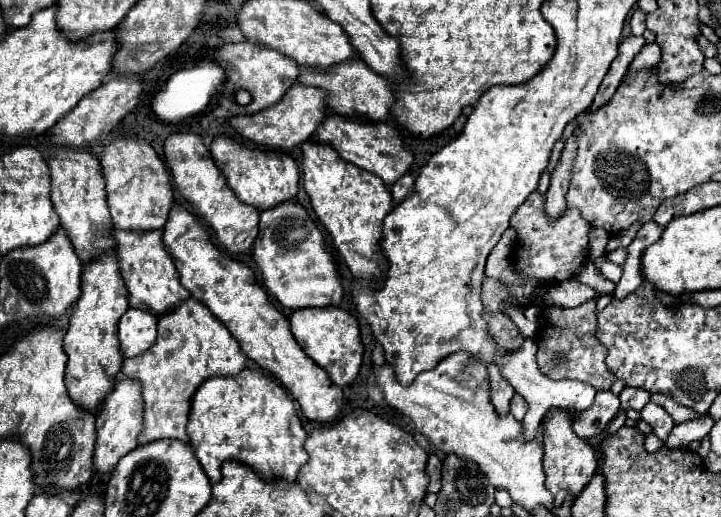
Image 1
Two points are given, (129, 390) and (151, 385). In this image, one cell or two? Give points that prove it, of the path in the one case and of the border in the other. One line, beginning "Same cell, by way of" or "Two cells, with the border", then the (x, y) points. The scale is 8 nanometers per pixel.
Two cells, with the border (119, 376), (135, 380), (141, 386), (144, 423), (143, 432), (137, 439), (138, 447)

